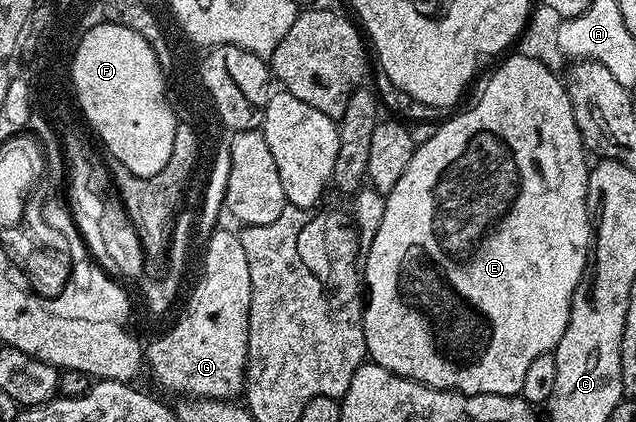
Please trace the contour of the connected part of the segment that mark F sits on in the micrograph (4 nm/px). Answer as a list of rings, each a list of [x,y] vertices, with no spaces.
[[[99,24],[76,44],[69,76],[84,117],[107,146],[106,154],[137,177],[158,177],[169,165],[177,122],[158,59],[145,38],[131,28]]]

